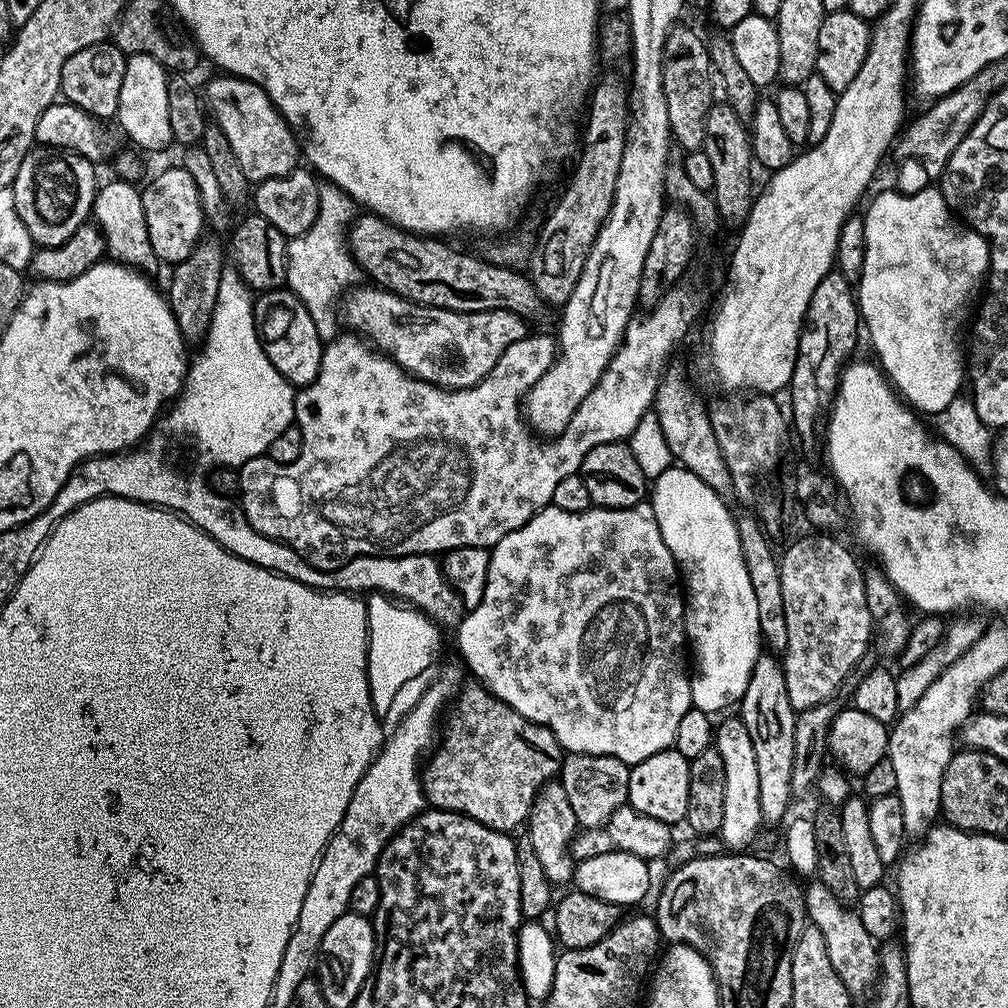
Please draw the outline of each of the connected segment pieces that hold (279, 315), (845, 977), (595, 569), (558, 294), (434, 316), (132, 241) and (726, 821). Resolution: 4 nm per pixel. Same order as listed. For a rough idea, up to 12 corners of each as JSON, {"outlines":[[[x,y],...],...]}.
{"outlines":[[[287,287],[252,313],[274,370],[296,390],[314,382],[325,341]],[[826,886],[804,892],[838,978],[860,998],[880,974],[877,941]],[[651,503],[546,507],[416,674],[387,752],[455,642],[565,753],[629,766],[692,707]],[[627,85],[588,100],[584,150],[528,256],[549,306],[574,292],[613,205]],[[379,286],[343,297],[355,335],[439,388],[474,386],[526,334]],[[96,189],[94,223],[107,255],[145,274],[158,267],[141,189]],[[738,718],[715,725],[726,765],[728,850],[747,849],[762,828],[758,765]]]}

